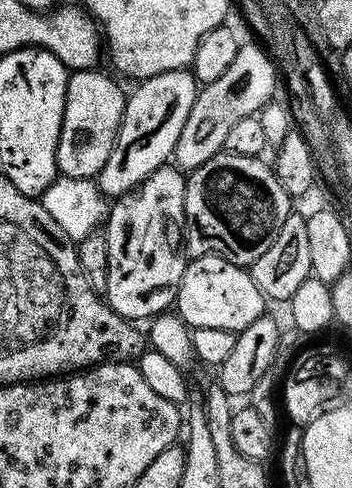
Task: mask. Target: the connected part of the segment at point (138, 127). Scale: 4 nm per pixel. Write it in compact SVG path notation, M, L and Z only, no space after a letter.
M188 67L157 73L153 77L142 79L136 86L138 87L126 97L117 140L107 164L97 177L99 189L107 198L118 198L129 190L136 189L158 168L170 161L199 89L196 74Z

